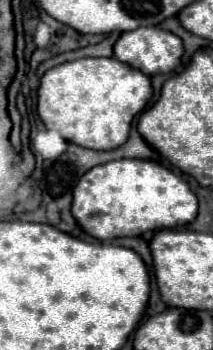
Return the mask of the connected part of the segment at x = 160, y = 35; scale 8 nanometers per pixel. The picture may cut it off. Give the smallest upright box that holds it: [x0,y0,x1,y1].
[114,27,184,75]

